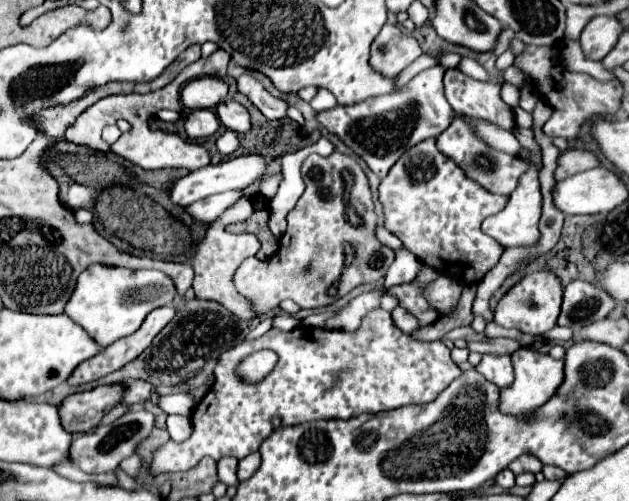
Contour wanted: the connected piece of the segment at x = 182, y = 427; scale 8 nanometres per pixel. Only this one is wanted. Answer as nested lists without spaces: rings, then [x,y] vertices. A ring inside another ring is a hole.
[[[168,416],[168,434],[174,442],[184,442],[192,434],[192,422],[188,416]]]

